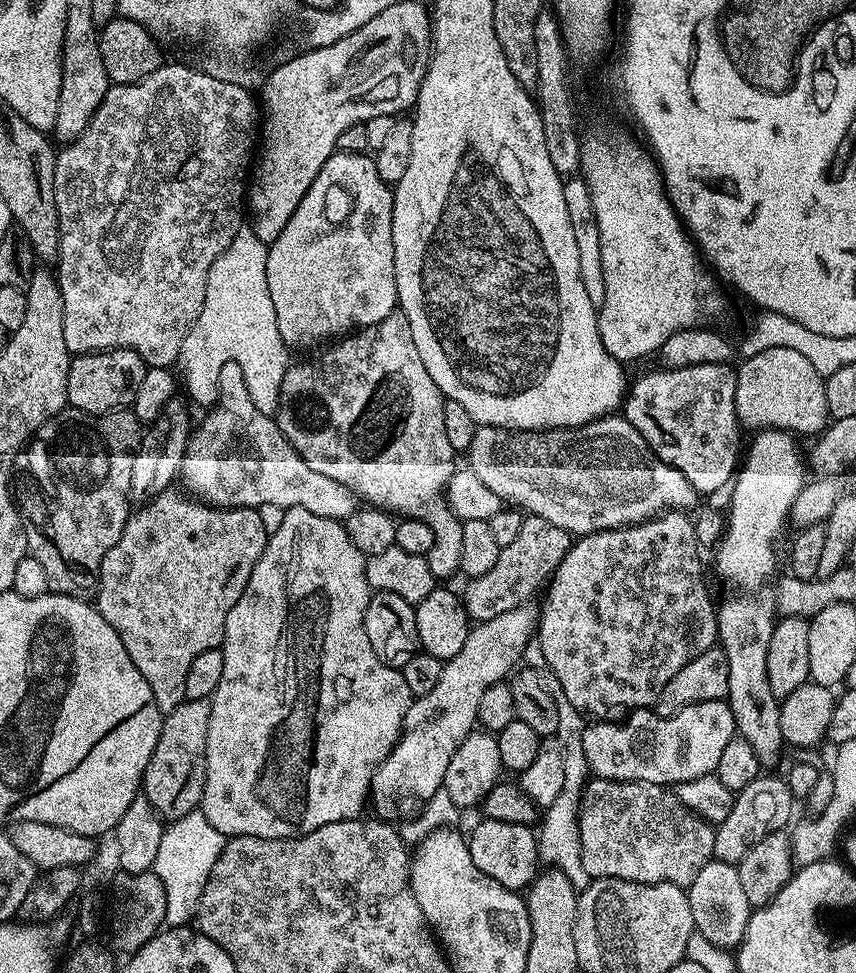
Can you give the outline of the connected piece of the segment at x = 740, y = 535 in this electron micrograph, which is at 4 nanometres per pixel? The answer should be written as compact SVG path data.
M766 428L752 438L731 485L732 501L726 507L724 535L714 548L717 574L726 583L736 584L736 593L719 601L716 635L726 654L726 666L730 666L726 699L734 714L736 731L754 746L761 765L768 766L786 748L780 729L780 700L770 690L766 674L766 650L770 650L770 634L778 616L770 585L777 575L776 547L784 536L784 527L789 527L791 507L806 483L806 460L800 457L797 437L790 432Z

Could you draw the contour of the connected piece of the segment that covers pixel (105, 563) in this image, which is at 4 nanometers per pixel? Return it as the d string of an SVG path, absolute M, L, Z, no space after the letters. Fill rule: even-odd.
M176 486L139 508L142 509L129 515L122 538L118 538L106 558L102 558L94 603L102 618L118 630L130 662L134 662L142 678L150 682L154 702L158 702L158 710L165 714L185 700L190 662L194 662L198 654L223 645L226 614L230 614L234 602L242 598L242 590L246 590L246 582L250 582L250 574L266 550L269 535L257 509L214 508Z

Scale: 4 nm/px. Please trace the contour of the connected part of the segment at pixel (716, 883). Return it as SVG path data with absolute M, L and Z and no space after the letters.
M713 858L702 870L698 870L698 878L687 885L690 898L690 914L694 914L695 931L707 938L715 948L735 950L739 948L746 934L748 919L754 911L749 904L746 893L742 891L742 878L739 867Z

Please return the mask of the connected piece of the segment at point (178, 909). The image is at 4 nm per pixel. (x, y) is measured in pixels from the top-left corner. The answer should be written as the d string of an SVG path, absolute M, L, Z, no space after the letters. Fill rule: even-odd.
M199 810L186 814L185 817L171 821L162 834L162 843L158 846L158 858L154 858L152 871L162 882L166 890L165 925L188 926L193 923L196 907L202 898L203 886L210 877L211 870L223 853L226 838L206 819L206 814Z

